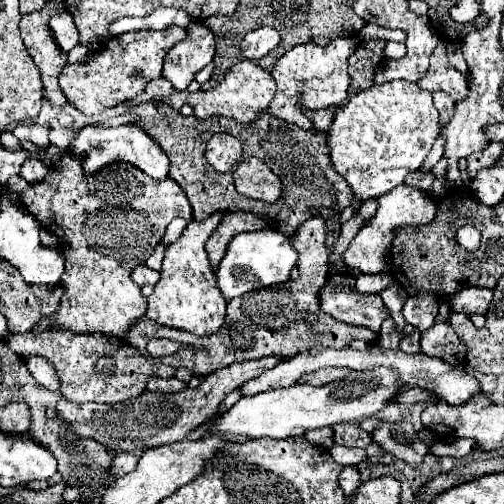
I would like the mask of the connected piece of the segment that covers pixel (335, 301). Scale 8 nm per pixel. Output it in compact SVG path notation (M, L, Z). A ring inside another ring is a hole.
M332 272L328 274L326 284L318 292L322 312L334 316L336 320L366 326L374 332L380 330L380 324L390 316L382 298L378 294L360 294L354 288L356 278L352 274Z

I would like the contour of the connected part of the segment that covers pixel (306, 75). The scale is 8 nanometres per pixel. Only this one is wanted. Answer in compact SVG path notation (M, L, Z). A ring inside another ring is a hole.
M336 38L328 46L316 46L316 44L302 44L292 50L288 50L274 66L272 74L278 84L276 96L270 102L270 112L286 122L296 122L302 128L312 128L310 120L302 114L304 108L320 110L328 106L340 106L348 98L348 58L356 50L358 40L356 38Z

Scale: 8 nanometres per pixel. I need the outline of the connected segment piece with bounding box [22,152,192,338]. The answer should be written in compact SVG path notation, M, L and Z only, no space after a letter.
M70 152L50 166L48 176L42 182L34 184L22 194L22 202L40 220L40 224L58 238L58 248L66 258L66 268L60 278L60 284L66 292L62 296L60 308L58 312L40 318L32 328L34 334L42 334L46 330L68 330L76 334L100 332L122 338L128 326L146 314L146 296L132 280L132 270L148 260L148 256L154 252L154 246L162 240L166 226L176 216L192 220L190 202L186 202L186 194L172 178L158 182L146 176L140 168L122 160L116 160L100 168L96 174L86 176L80 158Z

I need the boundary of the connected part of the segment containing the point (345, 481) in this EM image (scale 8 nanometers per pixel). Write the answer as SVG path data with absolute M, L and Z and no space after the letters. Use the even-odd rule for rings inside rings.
M346 466L342 470L342 474L340 474L340 486L342 486L342 490L344 490L346 496L352 496L358 490L358 486L360 486L360 474L358 474L358 470L354 466Z

